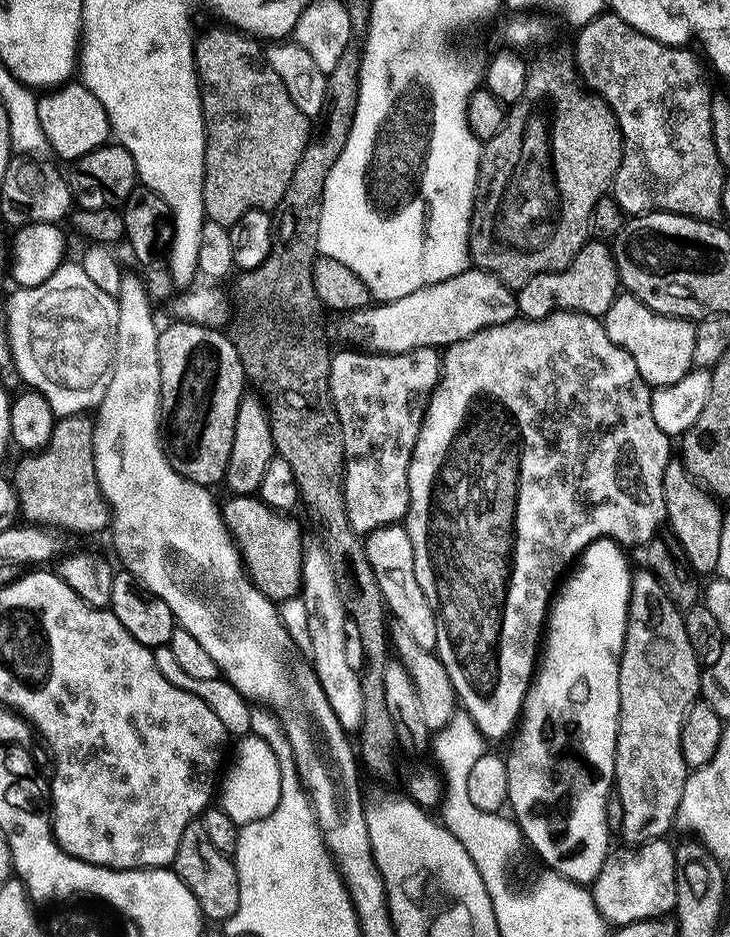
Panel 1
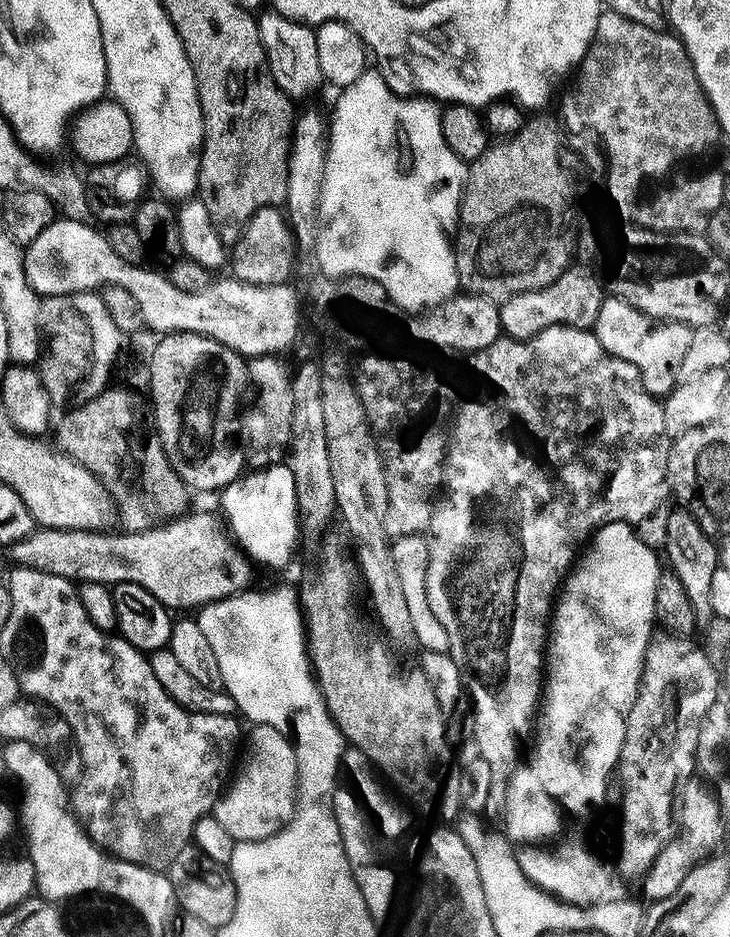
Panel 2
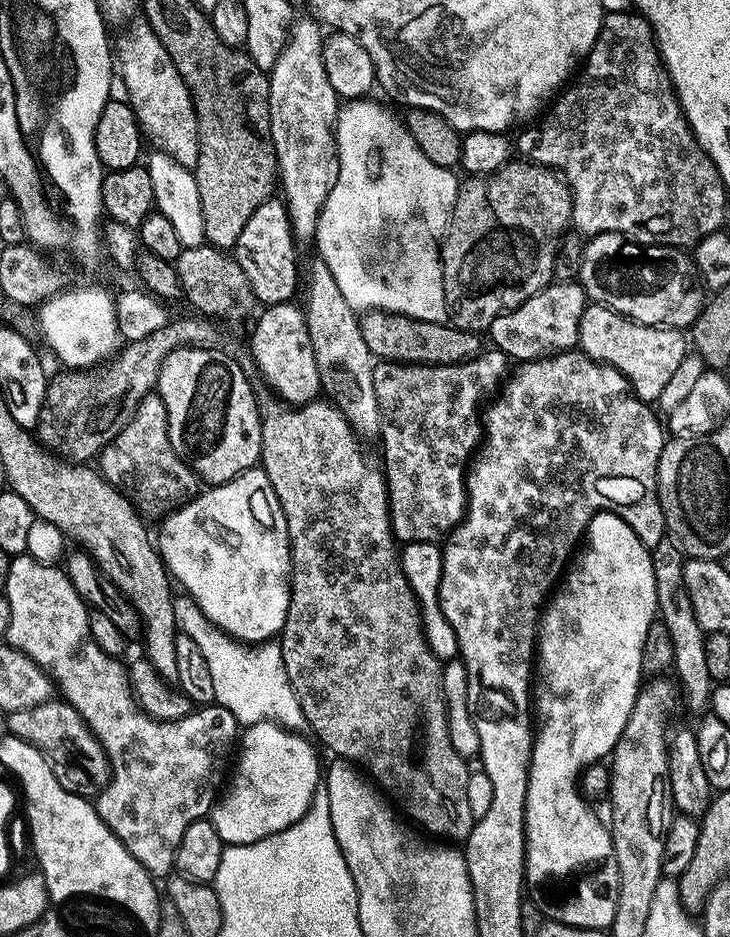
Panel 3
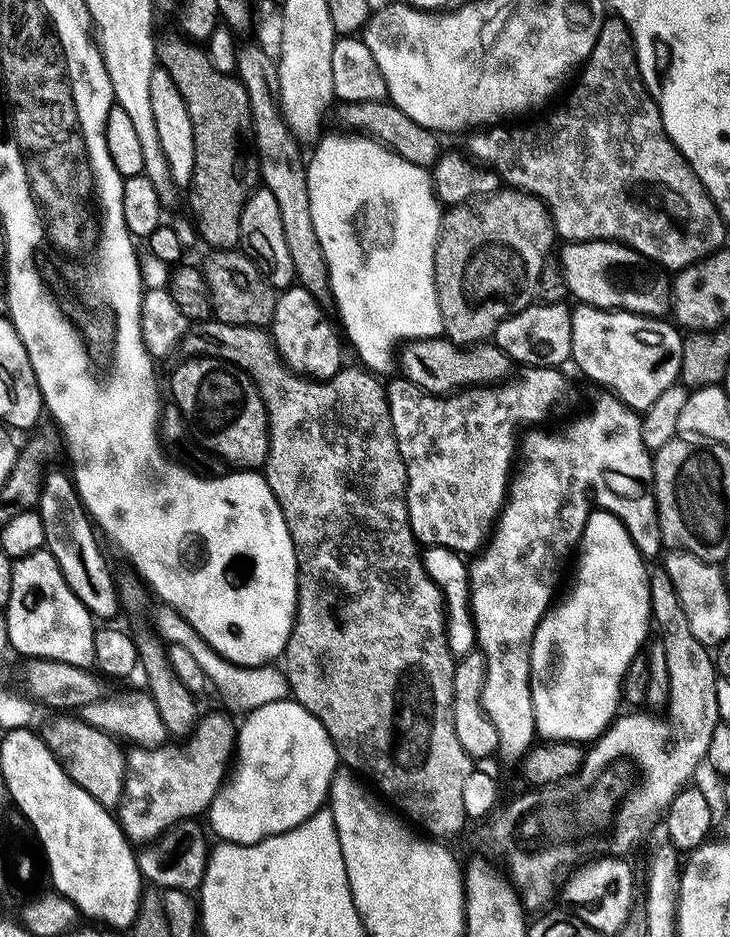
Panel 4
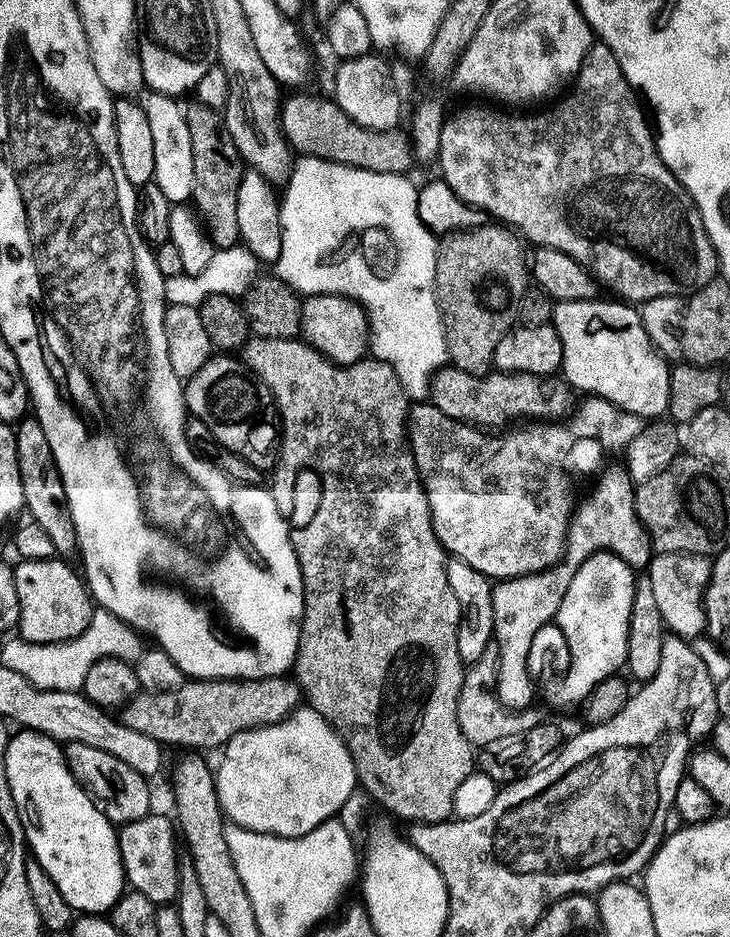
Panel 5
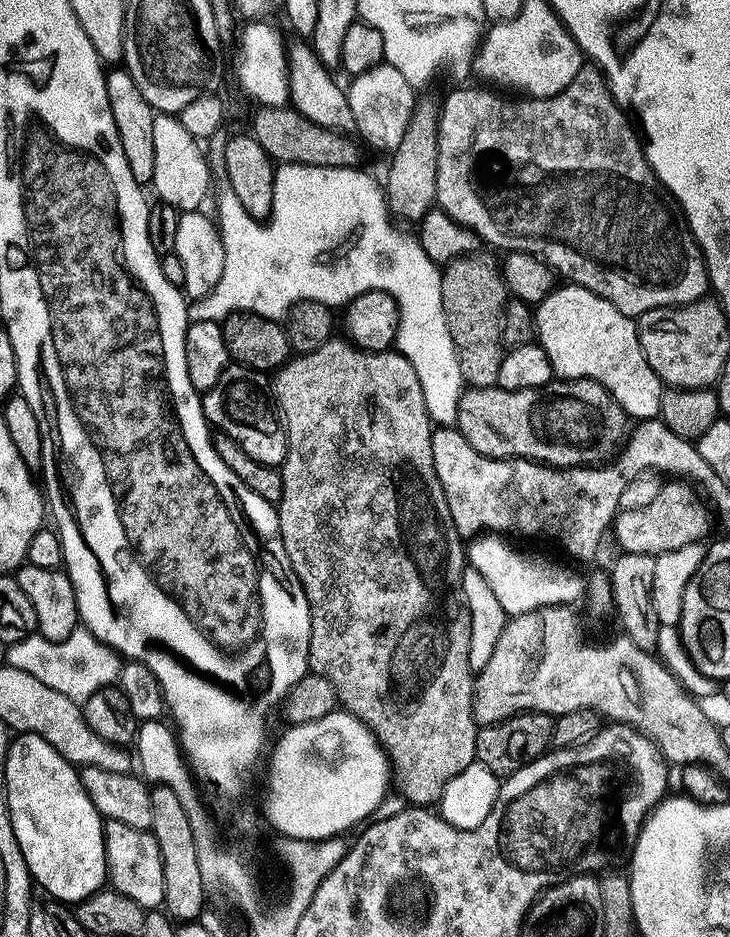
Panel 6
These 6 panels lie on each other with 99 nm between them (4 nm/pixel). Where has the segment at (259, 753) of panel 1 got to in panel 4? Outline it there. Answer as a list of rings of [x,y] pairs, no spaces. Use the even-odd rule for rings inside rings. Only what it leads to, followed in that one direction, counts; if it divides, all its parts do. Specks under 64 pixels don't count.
[[[291,698],[254,709],[243,719],[244,724],[242,720],[236,737],[234,767],[210,809],[211,831],[216,831],[226,844],[261,844],[302,826],[311,816],[321,812],[329,803],[332,783],[341,771],[342,761],[330,734],[326,734],[326,726]]]

